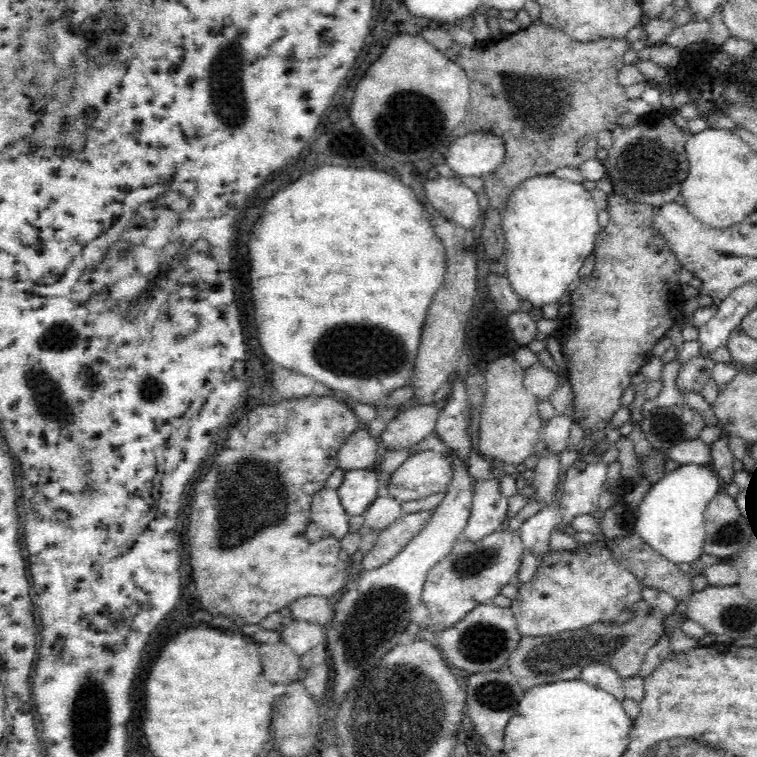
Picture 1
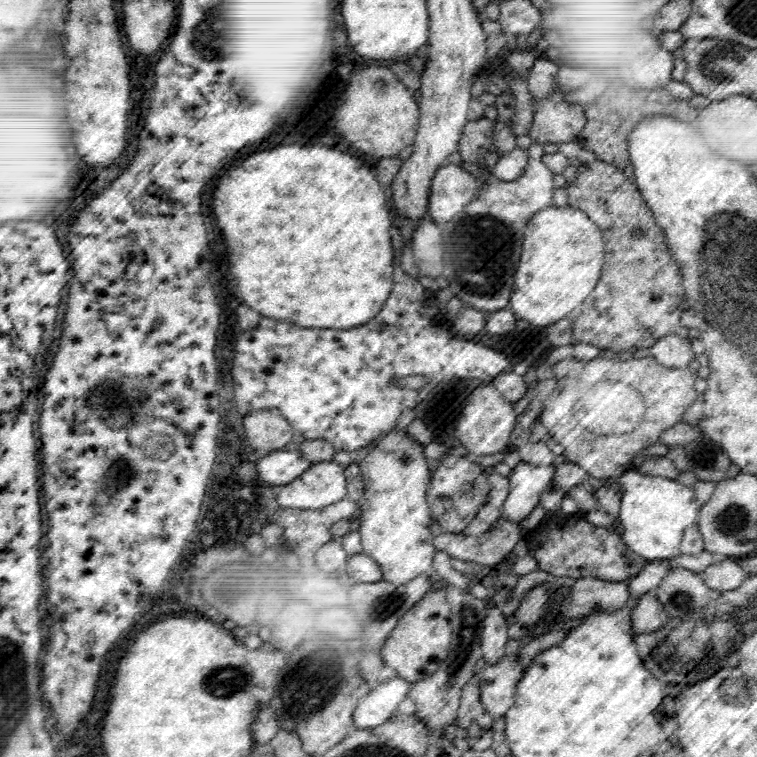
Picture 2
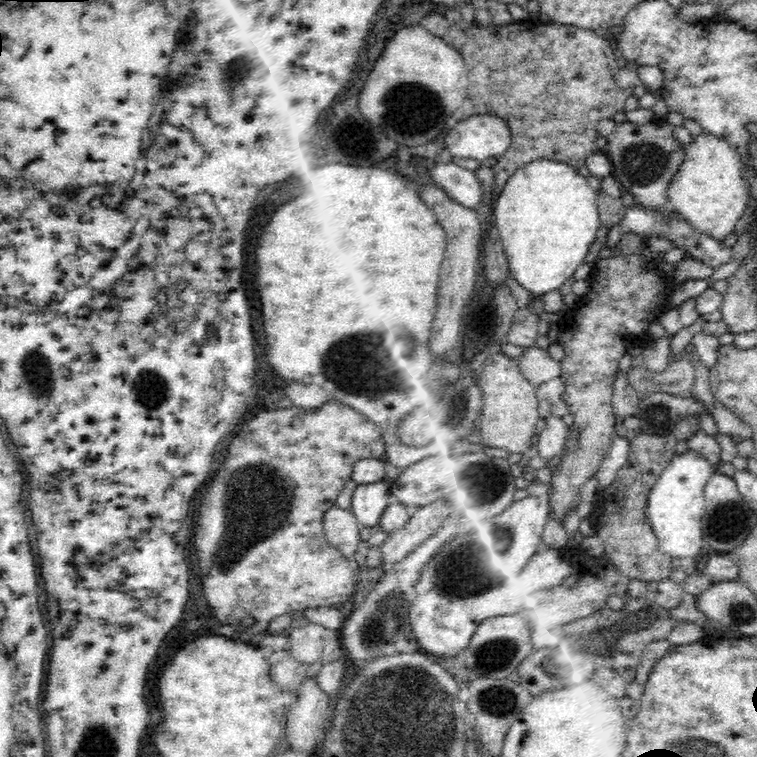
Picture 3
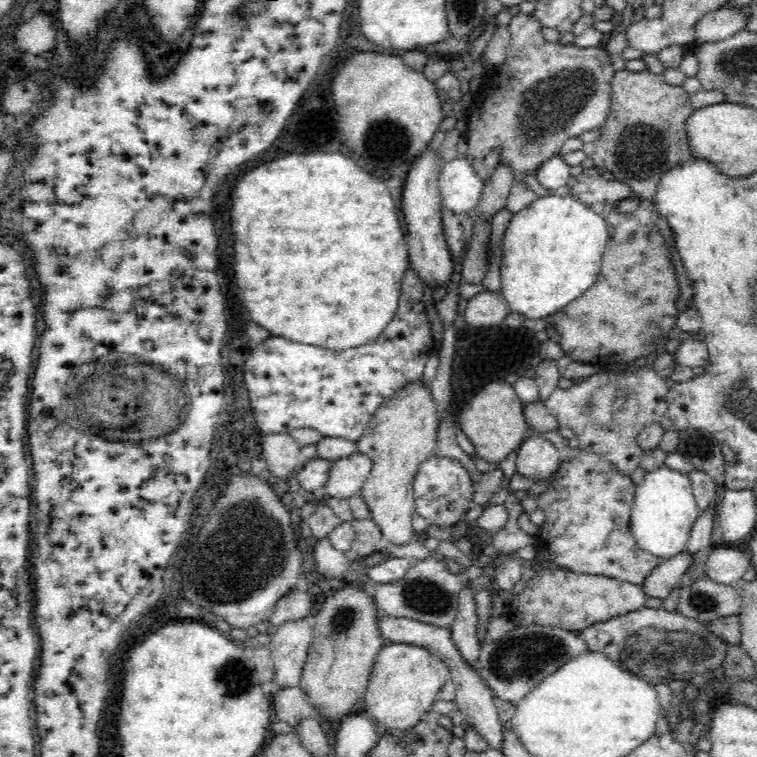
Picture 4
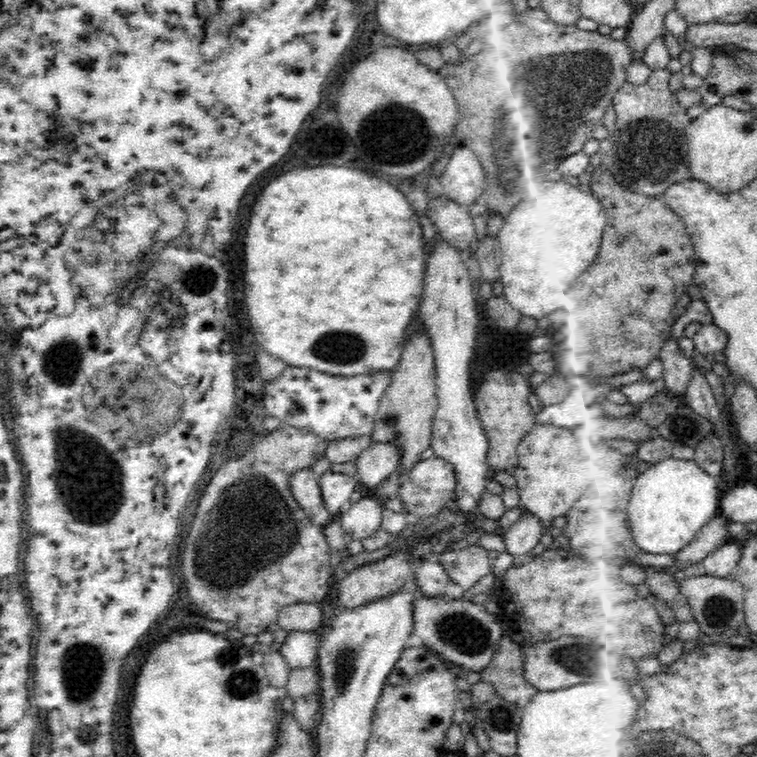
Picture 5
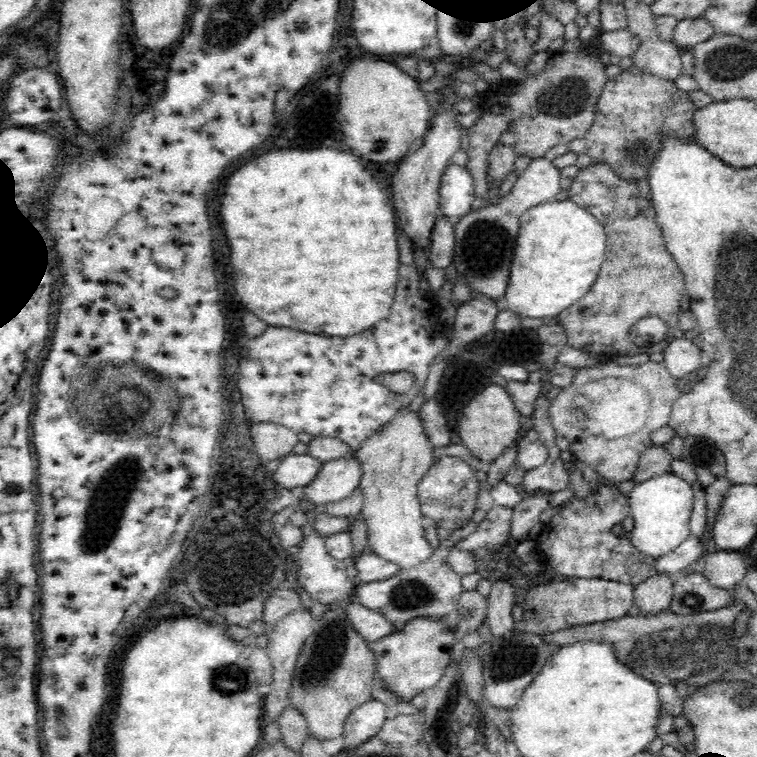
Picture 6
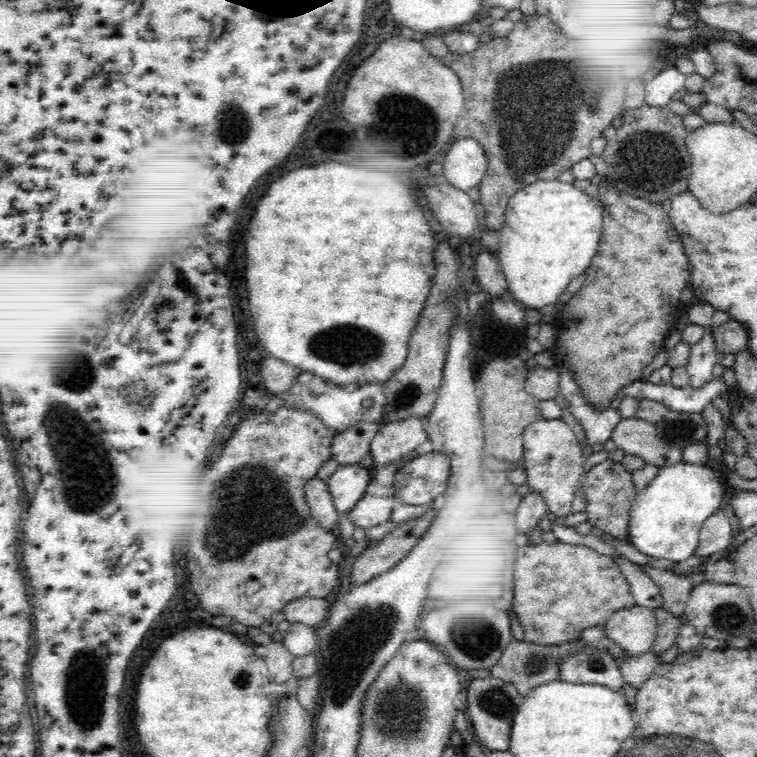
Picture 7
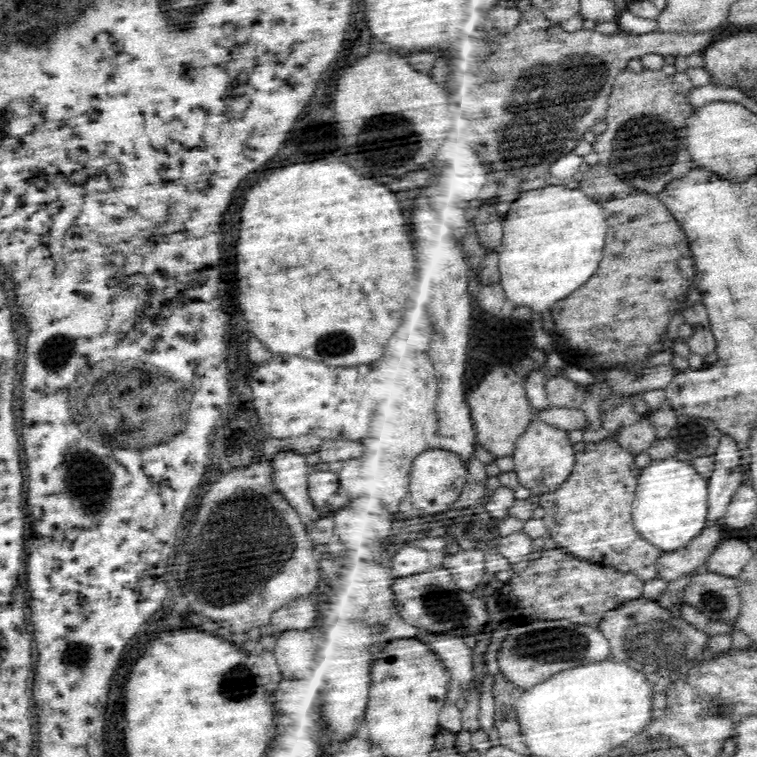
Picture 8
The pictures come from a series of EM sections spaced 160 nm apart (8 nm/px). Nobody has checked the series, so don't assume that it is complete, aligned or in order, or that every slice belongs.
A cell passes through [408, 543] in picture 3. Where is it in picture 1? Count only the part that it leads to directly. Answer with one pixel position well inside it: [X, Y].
[392, 539]

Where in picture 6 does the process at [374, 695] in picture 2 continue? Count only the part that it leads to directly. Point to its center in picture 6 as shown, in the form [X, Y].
[368, 719]

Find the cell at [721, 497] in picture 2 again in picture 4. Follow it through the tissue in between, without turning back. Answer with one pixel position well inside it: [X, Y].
[739, 513]

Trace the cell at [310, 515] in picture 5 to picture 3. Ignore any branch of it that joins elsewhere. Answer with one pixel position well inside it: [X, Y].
[341, 529]

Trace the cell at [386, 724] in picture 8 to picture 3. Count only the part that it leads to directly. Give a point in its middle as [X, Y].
[400, 726]

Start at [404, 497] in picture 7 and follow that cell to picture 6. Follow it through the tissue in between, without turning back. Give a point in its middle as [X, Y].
[448, 493]

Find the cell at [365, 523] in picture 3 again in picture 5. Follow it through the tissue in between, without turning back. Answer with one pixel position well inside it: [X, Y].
[336, 489]

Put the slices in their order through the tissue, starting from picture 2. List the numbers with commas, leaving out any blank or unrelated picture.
2, 6, 4, 8, 5, 7, 1, 3

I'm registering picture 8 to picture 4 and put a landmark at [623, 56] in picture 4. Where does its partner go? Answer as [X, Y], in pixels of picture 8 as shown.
[624, 50]

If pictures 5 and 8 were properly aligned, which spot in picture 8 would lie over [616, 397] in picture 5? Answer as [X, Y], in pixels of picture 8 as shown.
[619, 396]

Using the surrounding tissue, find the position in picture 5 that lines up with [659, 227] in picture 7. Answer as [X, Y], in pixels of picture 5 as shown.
[658, 221]

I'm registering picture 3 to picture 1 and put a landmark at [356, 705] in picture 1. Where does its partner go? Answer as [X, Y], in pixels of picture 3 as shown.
[360, 713]

